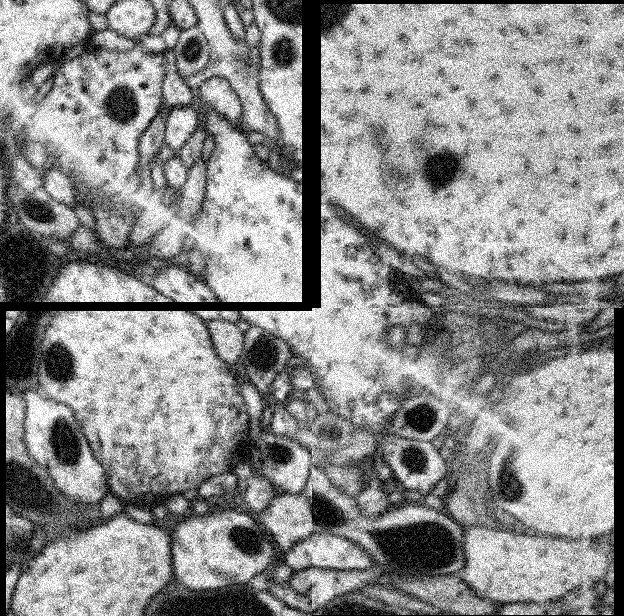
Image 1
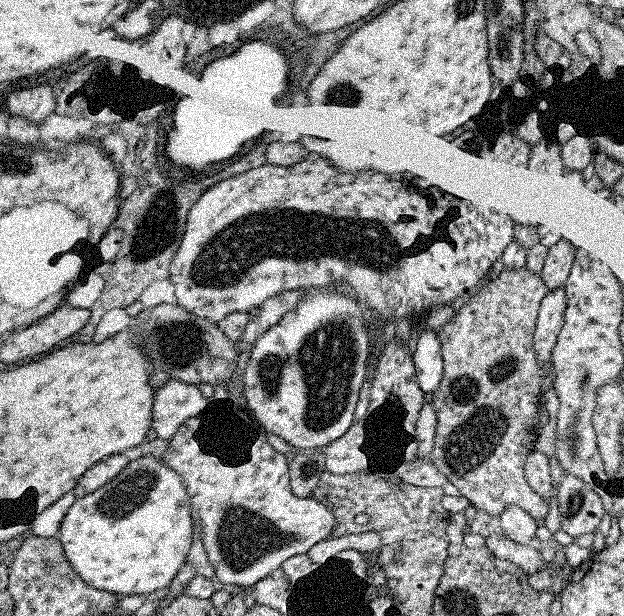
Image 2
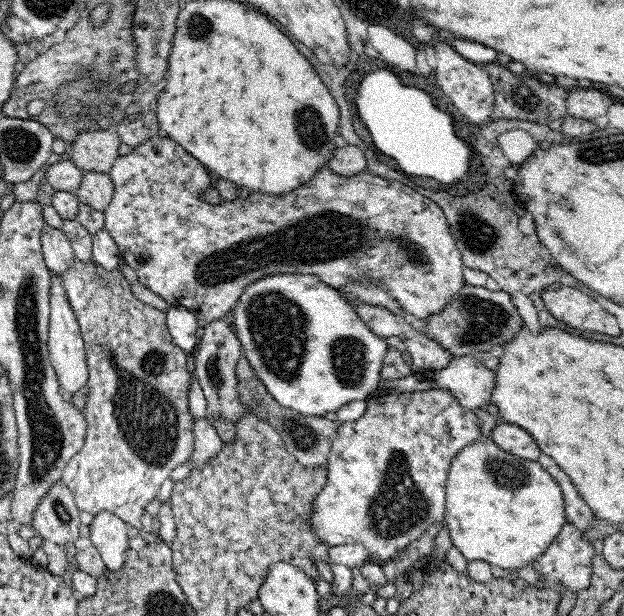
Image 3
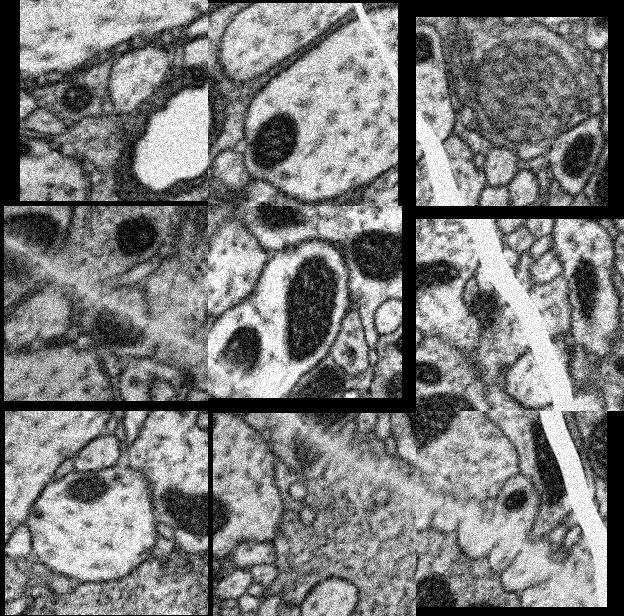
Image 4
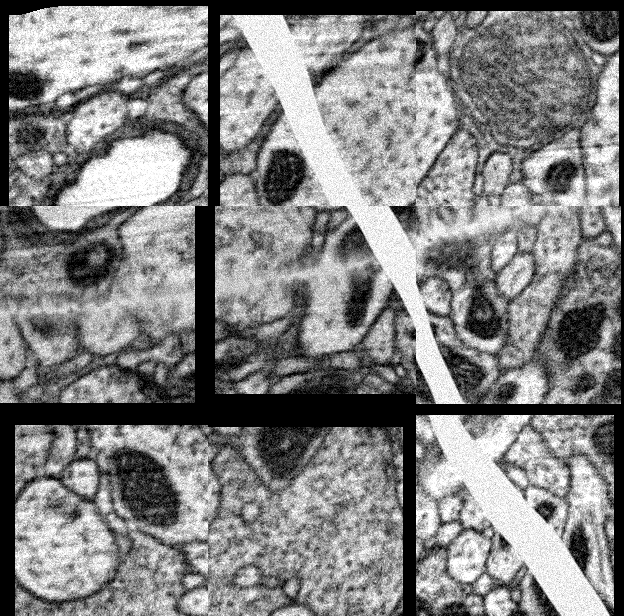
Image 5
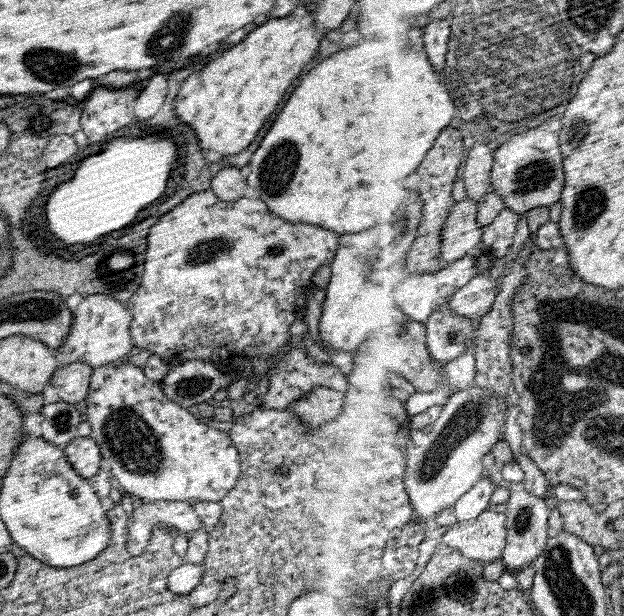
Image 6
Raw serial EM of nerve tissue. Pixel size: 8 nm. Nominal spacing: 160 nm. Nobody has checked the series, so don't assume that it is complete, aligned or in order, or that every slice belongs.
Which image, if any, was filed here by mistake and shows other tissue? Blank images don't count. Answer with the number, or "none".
1

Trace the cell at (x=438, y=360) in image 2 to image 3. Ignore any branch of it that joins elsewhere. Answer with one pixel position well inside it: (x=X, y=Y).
(x=183, y=324)

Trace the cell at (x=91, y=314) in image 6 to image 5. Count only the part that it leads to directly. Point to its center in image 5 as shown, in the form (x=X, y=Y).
(x=100, y=322)

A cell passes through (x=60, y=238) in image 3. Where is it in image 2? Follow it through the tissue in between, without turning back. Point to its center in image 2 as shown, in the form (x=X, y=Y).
(x=558, y=260)

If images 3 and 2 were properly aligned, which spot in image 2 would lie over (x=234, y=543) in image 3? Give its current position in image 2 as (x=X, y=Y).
(x=385, y=531)

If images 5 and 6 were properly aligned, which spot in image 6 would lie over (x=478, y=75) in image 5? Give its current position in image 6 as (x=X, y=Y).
(x=476, y=65)

